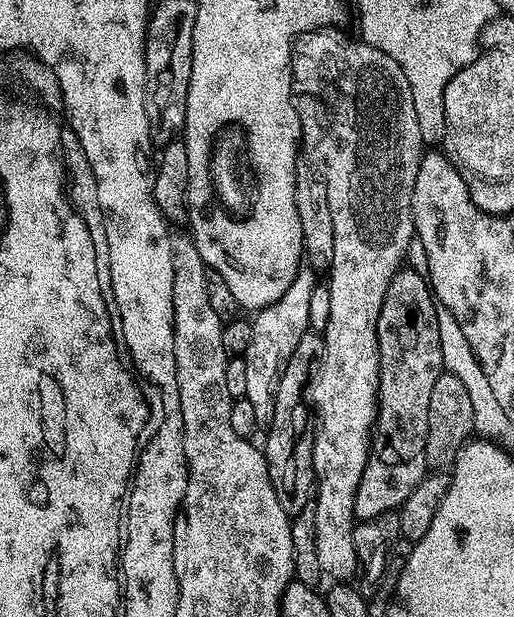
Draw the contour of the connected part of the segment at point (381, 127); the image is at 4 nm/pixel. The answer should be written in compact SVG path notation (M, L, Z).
M323 27L320 31L310 31L300 35L295 41L291 60L291 94L295 100L295 108L303 126L302 146L311 156L320 175L323 176L329 197L329 213L333 213L333 265L329 272L329 321L321 332L325 341L323 363L315 372L309 384L309 403L313 408L313 469L315 470L315 489L313 492L313 510L315 513L315 532L317 533L317 565L324 576L331 581L351 581L359 571L357 553L353 549L353 529L356 525L355 498L357 485L361 481L361 473L365 469L367 451L371 447L371 432L375 429L375 417L379 406L379 346L377 345L377 317L381 313L381 305L385 301L385 293L389 289L389 281L404 266L407 250L412 239L416 238L415 223L411 219L411 194L417 181L417 169L425 154L425 144L421 137L421 128L417 126L417 109L413 109L413 93L409 89L409 77L401 73L401 65L393 61L393 57L385 57L381 49L373 49L368 43L356 41L354 38L343 39L339 29Z

